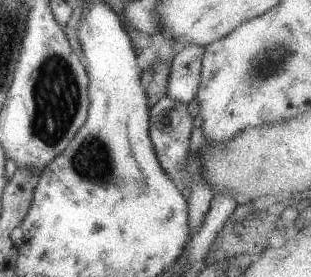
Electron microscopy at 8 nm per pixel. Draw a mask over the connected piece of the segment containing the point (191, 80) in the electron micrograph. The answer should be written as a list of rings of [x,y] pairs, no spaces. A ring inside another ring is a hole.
[[[190,43],[180,47],[179,53],[172,58],[166,95],[176,103],[189,104],[196,97],[200,87],[204,51],[204,45]]]

